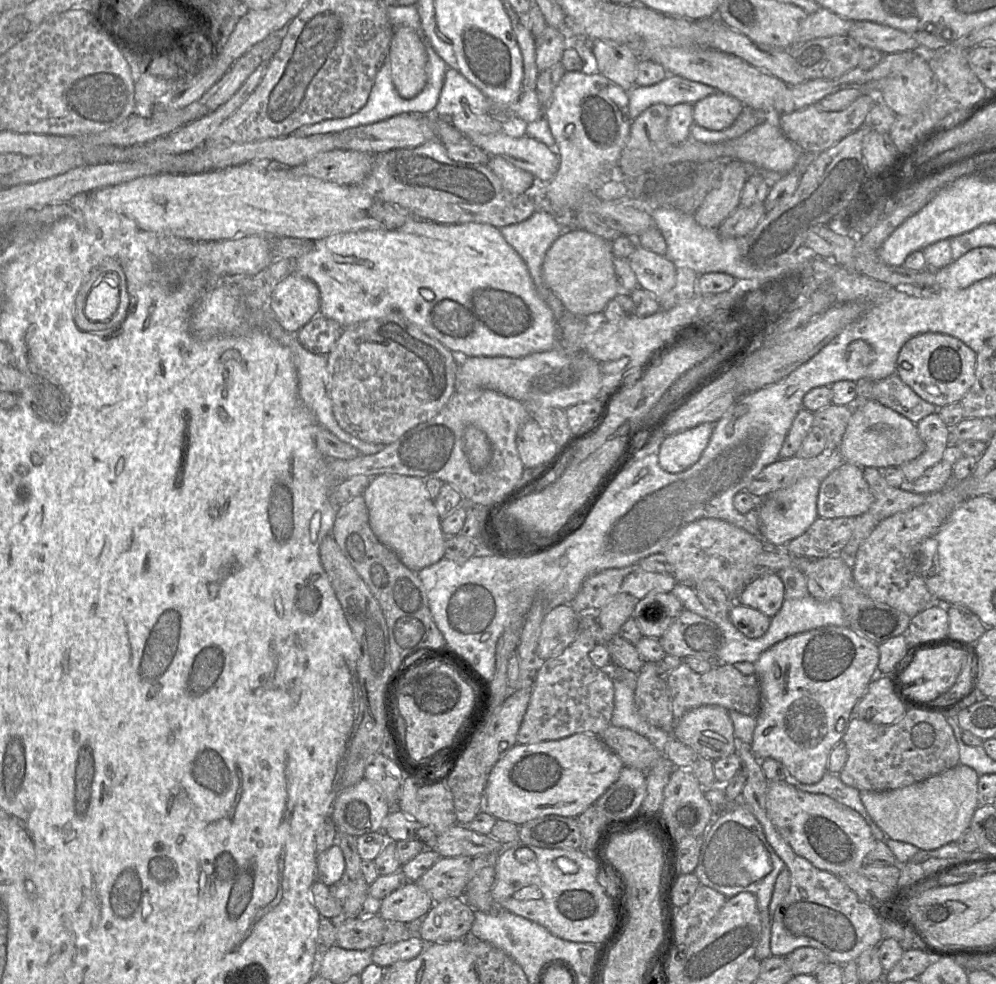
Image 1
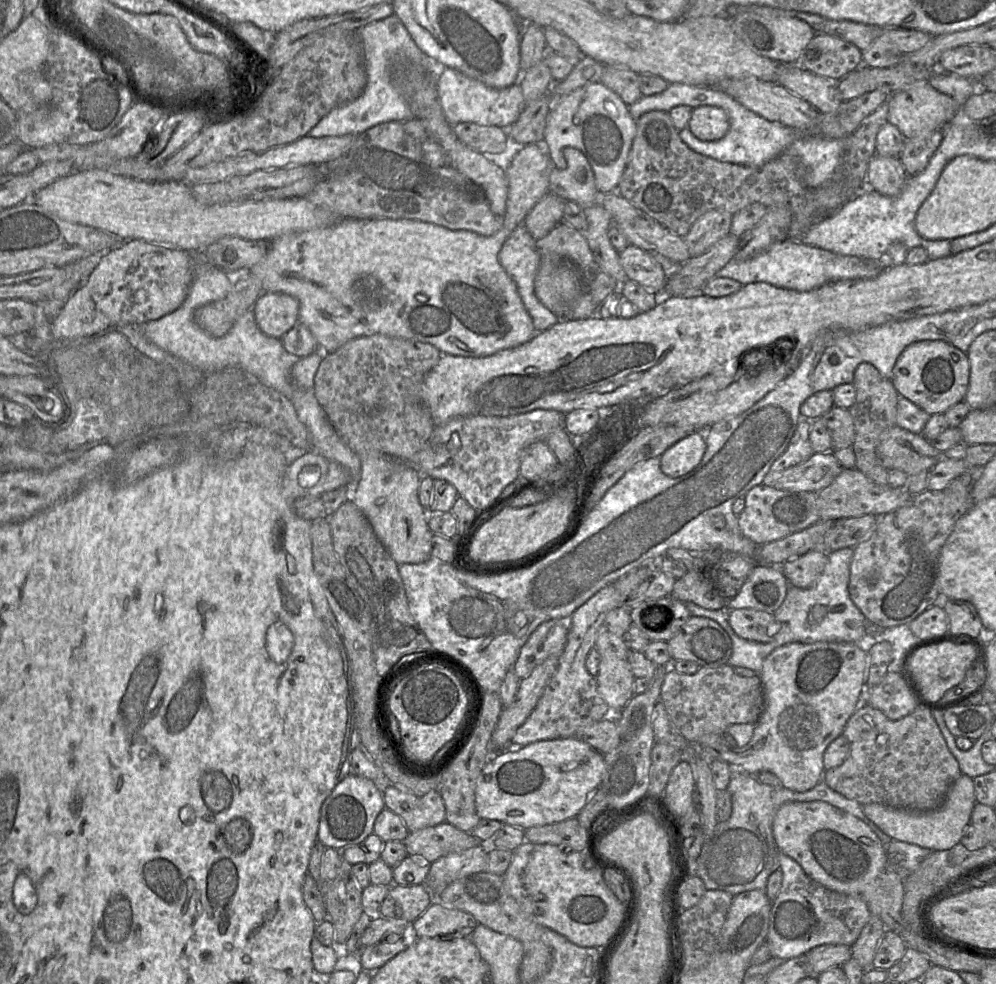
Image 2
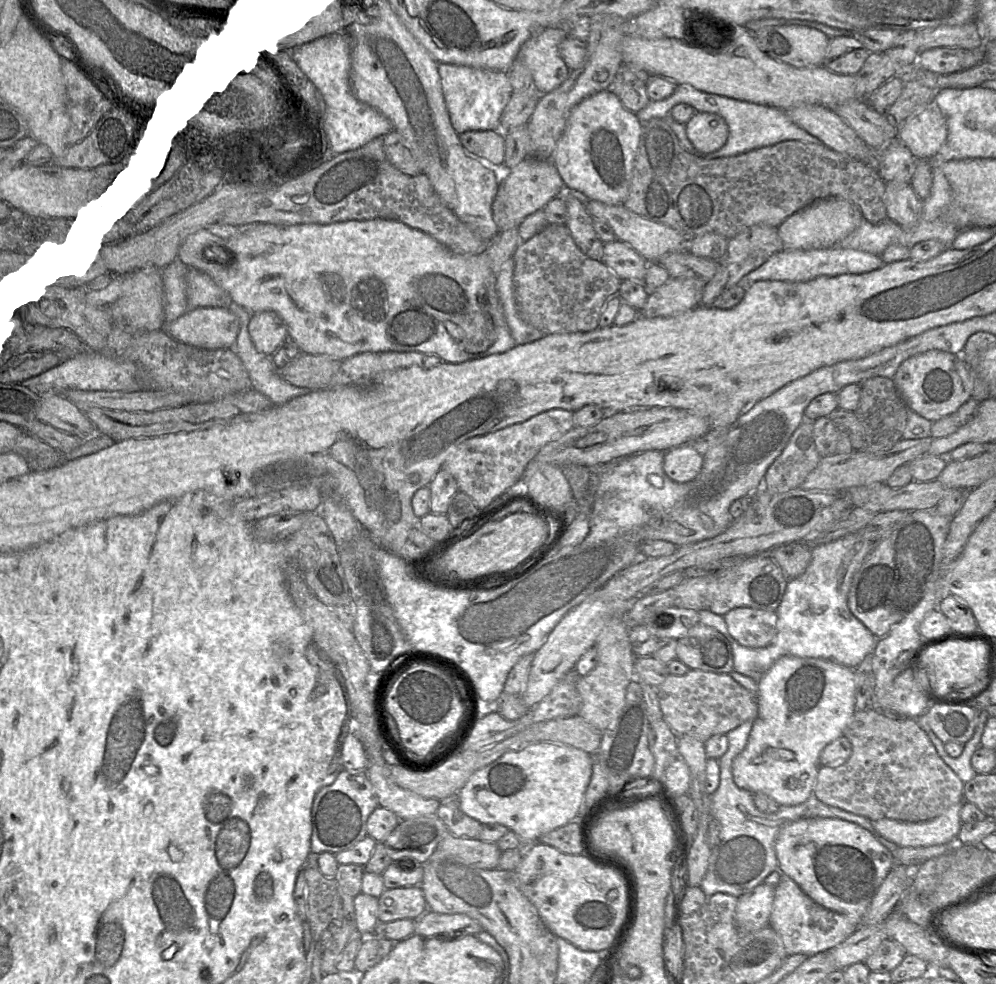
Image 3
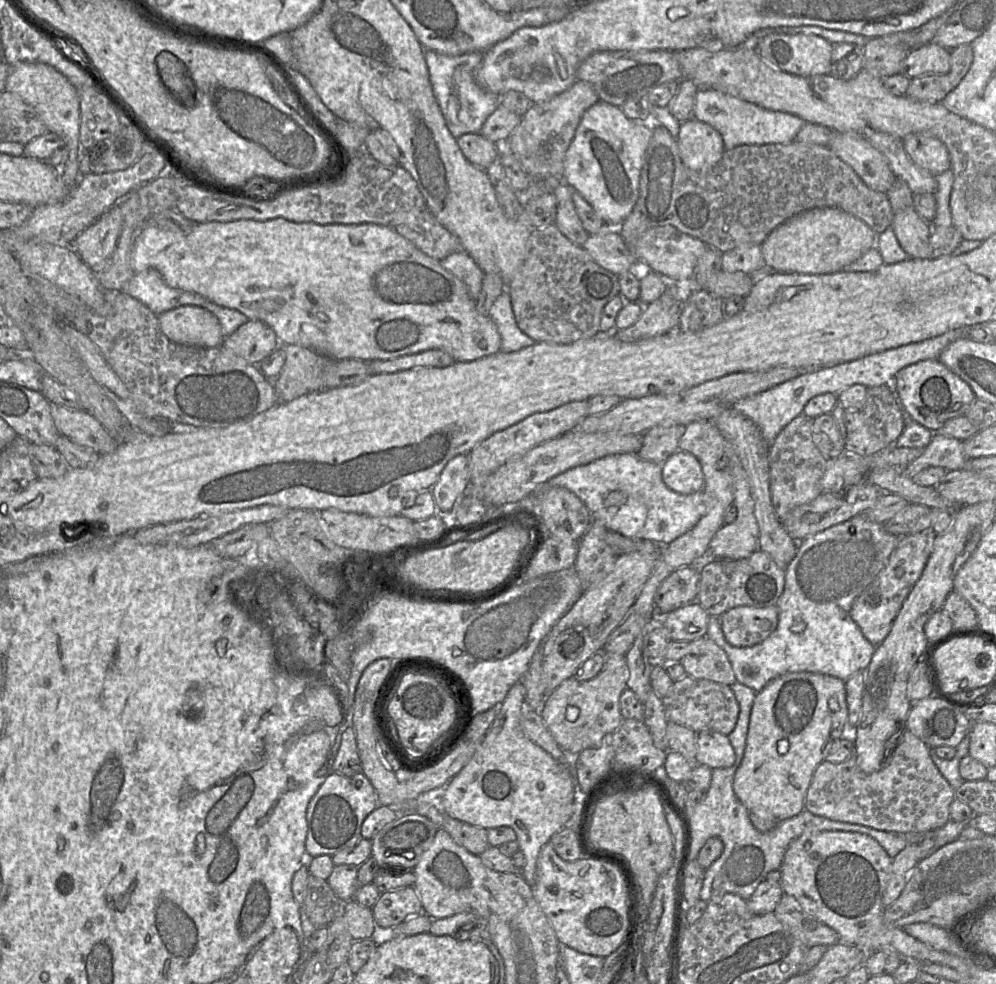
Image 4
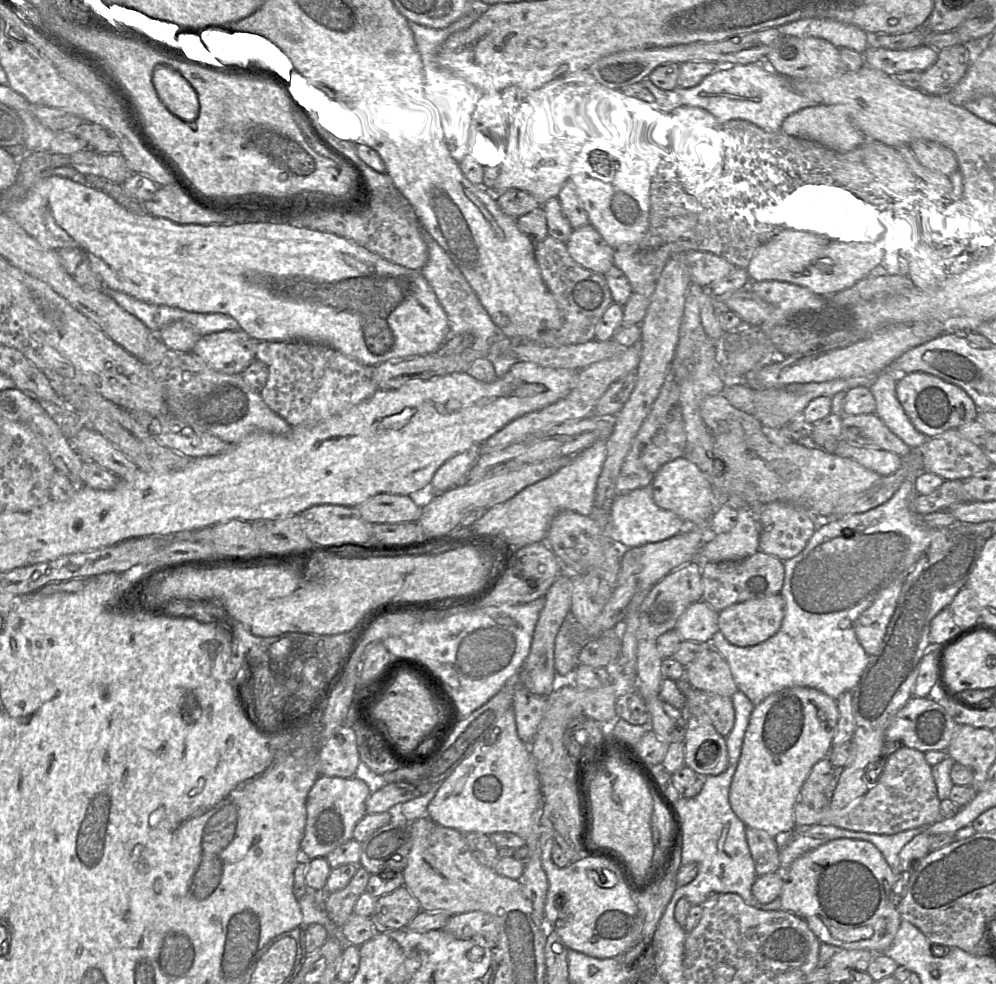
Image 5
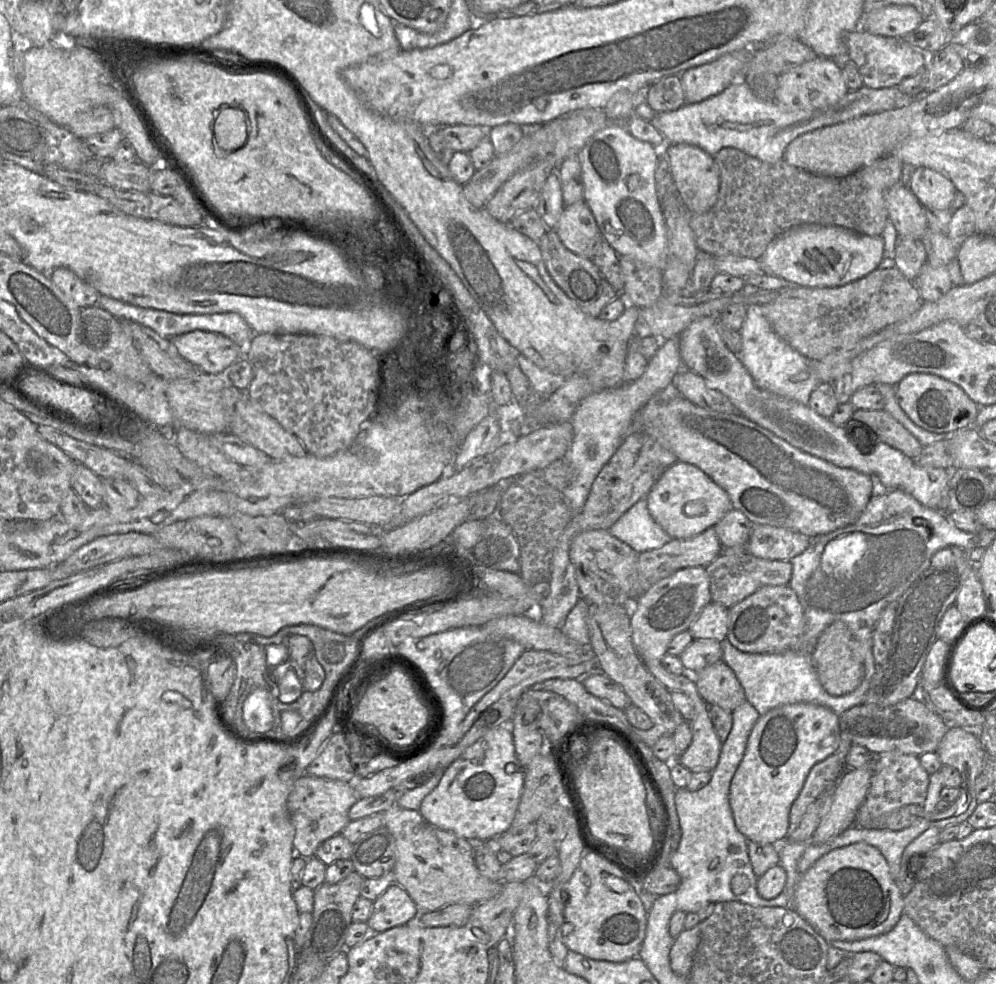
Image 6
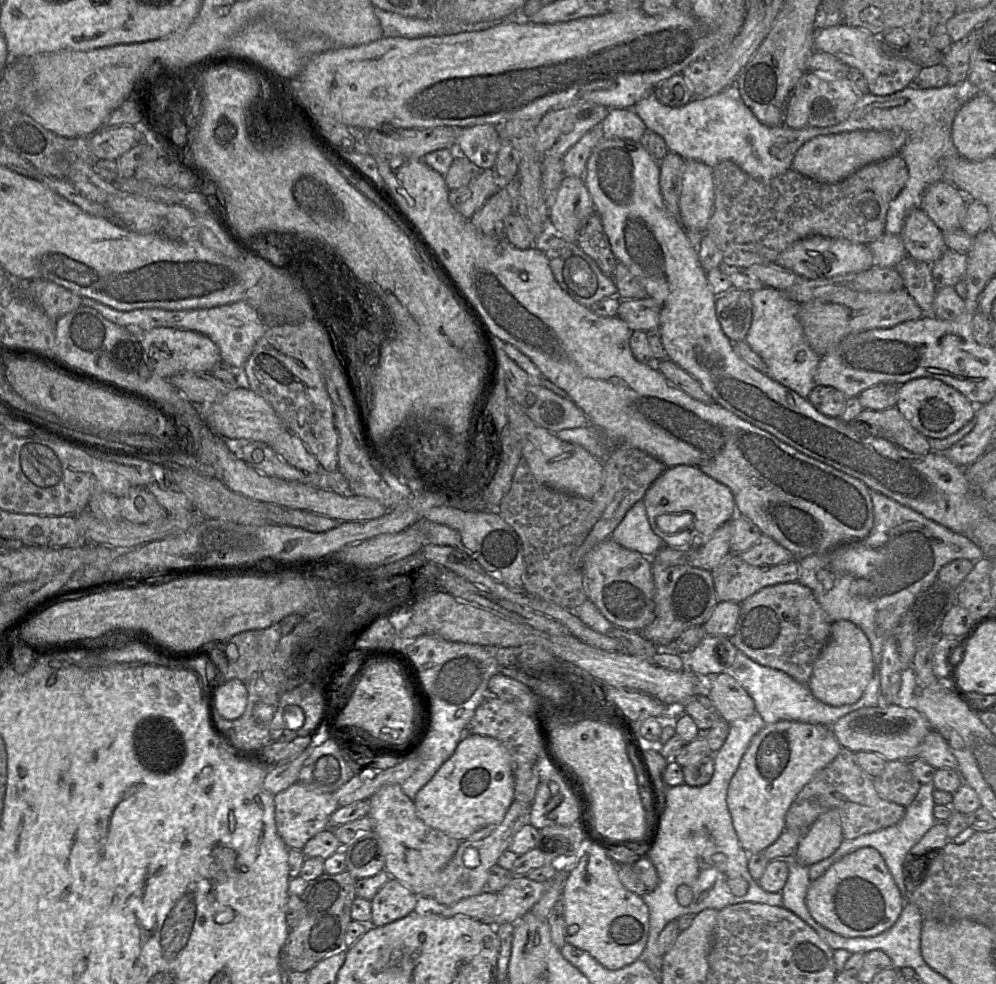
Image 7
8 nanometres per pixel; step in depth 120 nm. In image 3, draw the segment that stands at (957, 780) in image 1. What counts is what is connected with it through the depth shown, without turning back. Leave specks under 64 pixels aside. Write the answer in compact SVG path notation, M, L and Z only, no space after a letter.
M963 802L950 806L940 816L924 822L904 822L883 818L872 821L875 830L898 847L928 847L957 844Z

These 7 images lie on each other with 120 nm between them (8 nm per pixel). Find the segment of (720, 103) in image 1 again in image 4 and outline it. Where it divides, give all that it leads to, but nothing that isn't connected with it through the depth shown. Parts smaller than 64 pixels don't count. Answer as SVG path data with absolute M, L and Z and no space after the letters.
M692 117L681 123L676 142L682 162L696 172L712 169L726 151L720 132Z

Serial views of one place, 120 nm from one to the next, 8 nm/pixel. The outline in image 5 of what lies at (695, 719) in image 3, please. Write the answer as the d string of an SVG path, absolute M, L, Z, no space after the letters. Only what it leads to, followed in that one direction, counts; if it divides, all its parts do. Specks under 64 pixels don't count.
M691 688L686 697L684 713L692 706L699 707L710 719L716 731L725 739L735 722L735 710L730 697Z

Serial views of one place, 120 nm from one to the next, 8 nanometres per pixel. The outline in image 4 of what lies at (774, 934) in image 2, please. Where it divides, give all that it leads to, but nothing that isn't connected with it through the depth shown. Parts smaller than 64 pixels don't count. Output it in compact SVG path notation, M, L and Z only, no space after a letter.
M783 893L773 913L806 947L840 942L835 930L805 912L793 896Z

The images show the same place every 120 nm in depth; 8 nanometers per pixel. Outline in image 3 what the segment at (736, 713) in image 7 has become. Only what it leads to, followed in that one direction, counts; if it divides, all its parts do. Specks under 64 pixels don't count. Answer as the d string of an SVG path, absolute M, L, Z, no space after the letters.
M698 623L677 640L676 658L690 670L730 674L733 654L730 642L716 629Z

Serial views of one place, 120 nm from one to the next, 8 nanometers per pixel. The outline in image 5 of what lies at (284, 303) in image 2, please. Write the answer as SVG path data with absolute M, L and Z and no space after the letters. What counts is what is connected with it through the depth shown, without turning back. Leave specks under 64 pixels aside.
M243 330L221 331L201 336L191 352L216 371L240 374L256 359L258 342Z

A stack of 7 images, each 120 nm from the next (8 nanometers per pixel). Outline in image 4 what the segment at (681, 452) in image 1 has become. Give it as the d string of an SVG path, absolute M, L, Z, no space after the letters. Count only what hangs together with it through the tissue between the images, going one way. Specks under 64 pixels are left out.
M682 450L669 456L661 467L665 485L680 494L692 494L703 490L705 479L699 460Z

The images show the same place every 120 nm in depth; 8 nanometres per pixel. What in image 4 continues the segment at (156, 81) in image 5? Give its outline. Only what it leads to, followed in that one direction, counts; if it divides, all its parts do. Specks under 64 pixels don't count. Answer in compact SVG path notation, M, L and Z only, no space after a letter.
M161 52L157 58L159 76L172 94L185 107L196 103L194 82L185 65L172 53Z

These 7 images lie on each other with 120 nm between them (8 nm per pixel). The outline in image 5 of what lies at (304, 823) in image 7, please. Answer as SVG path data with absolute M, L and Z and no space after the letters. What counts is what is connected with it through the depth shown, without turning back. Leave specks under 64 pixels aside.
M319 776L306 800L306 824L300 849L310 859L326 857L331 851L353 839L356 824L366 815L366 800L371 792L367 784L356 778Z

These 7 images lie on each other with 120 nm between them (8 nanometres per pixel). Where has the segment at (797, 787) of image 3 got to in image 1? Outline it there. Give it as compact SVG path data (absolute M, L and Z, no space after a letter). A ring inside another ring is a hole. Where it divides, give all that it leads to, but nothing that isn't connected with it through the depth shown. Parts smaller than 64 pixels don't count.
M848 625L846 626L825 626L812 629L775 644L765 652L763 652L756 663L754 663L756 672L760 683L761 703L759 711L756 714L756 727L753 733L751 742L751 750L759 759L773 758L781 762L788 770L790 776L802 784L816 784L819 782L824 774L827 772L828 757L832 749L838 744L846 730L851 717L853 717L853 708L864 695L871 680L880 674L878 671L879 662L879 644L861 636ZM706 705L689 710L675 722L672 735L710 760L736 752L733 723L729 711L721 706Z

